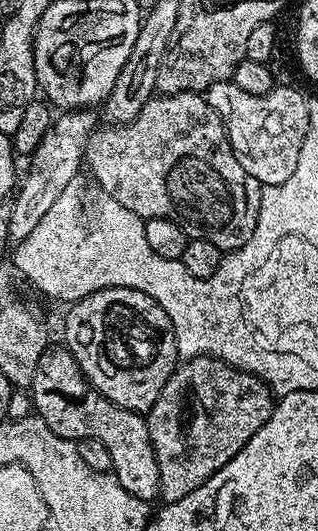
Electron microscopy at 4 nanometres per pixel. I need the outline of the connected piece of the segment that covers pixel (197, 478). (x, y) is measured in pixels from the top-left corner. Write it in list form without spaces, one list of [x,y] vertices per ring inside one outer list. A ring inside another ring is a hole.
[[[213,356],[184,360],[146,414],[150,442],[158,458],[159,499],[164,504],[178,502],[190,490],[198,490],[254,438],[273,407],[272,389],[251,372],[241,372]]]

